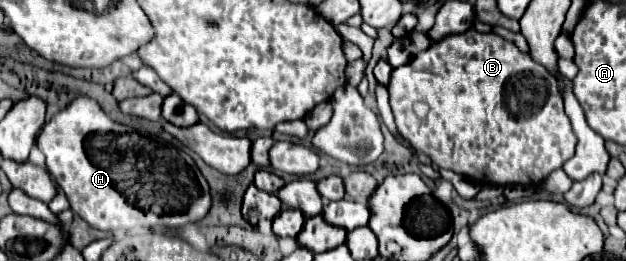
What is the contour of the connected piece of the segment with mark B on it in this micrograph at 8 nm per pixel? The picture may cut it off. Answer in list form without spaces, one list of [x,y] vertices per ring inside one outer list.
[[[466,30],[438,40],[410,64],[392,70],[388,92],[398,132],[418,152],[428,154],[440,168],[476,182],[538,186],[574,154],[576,136],[564,112],[556,78],[528,52],[518,50],[512,42],[494,32],[480,34],[476,30]]]

